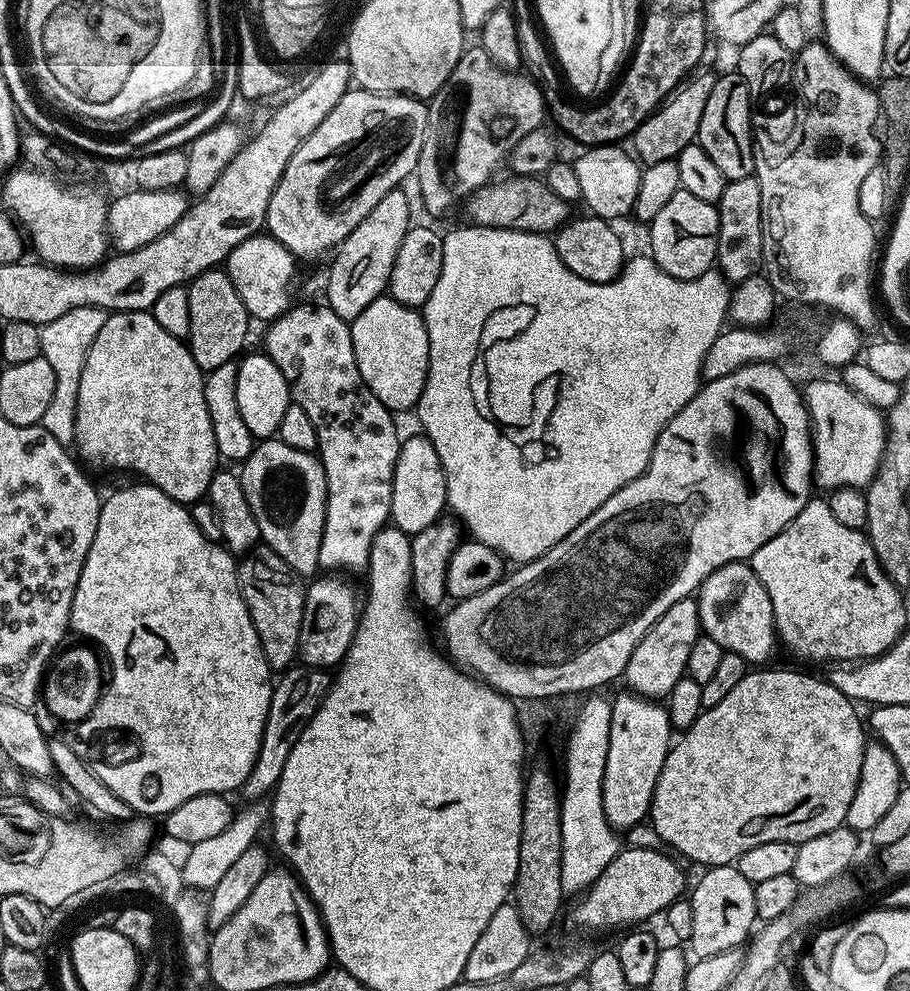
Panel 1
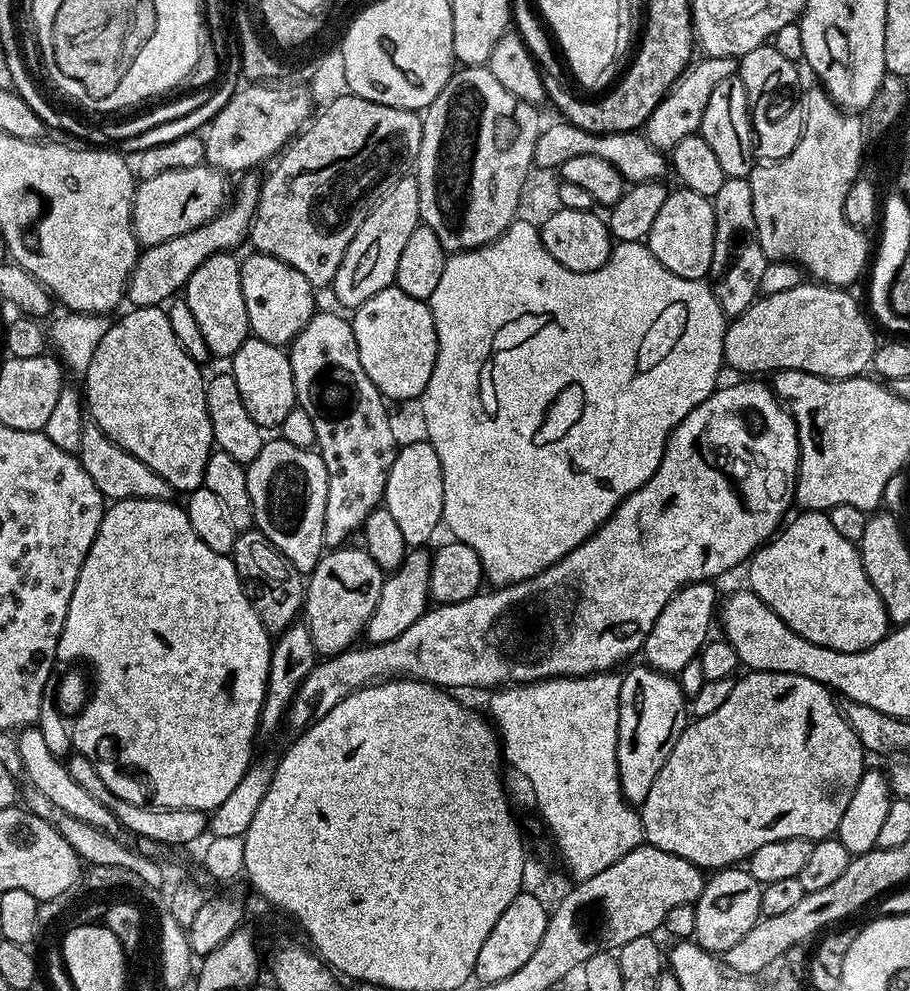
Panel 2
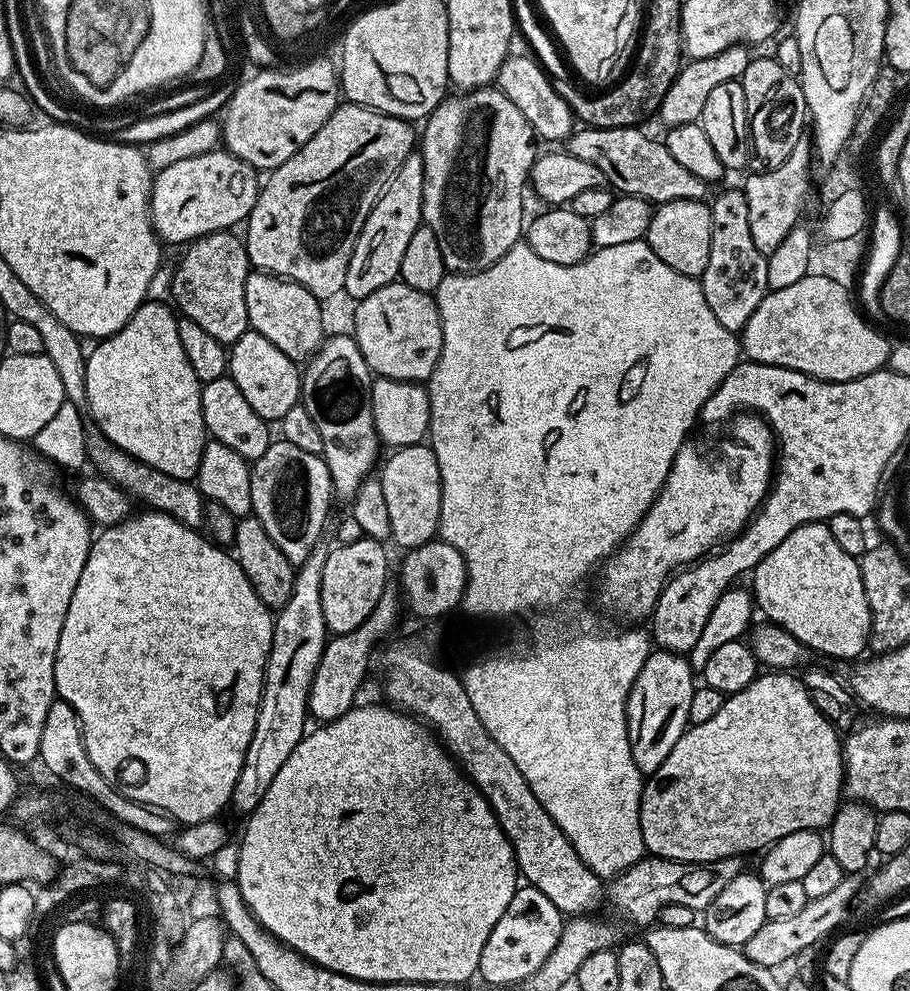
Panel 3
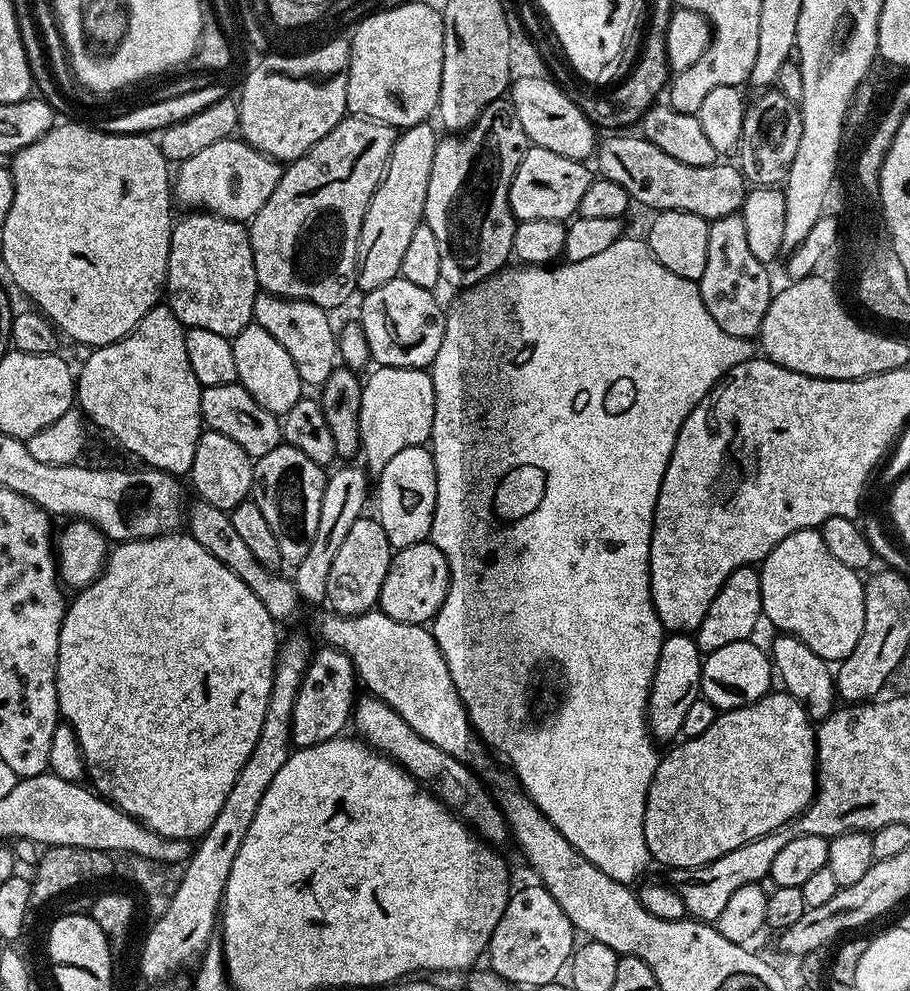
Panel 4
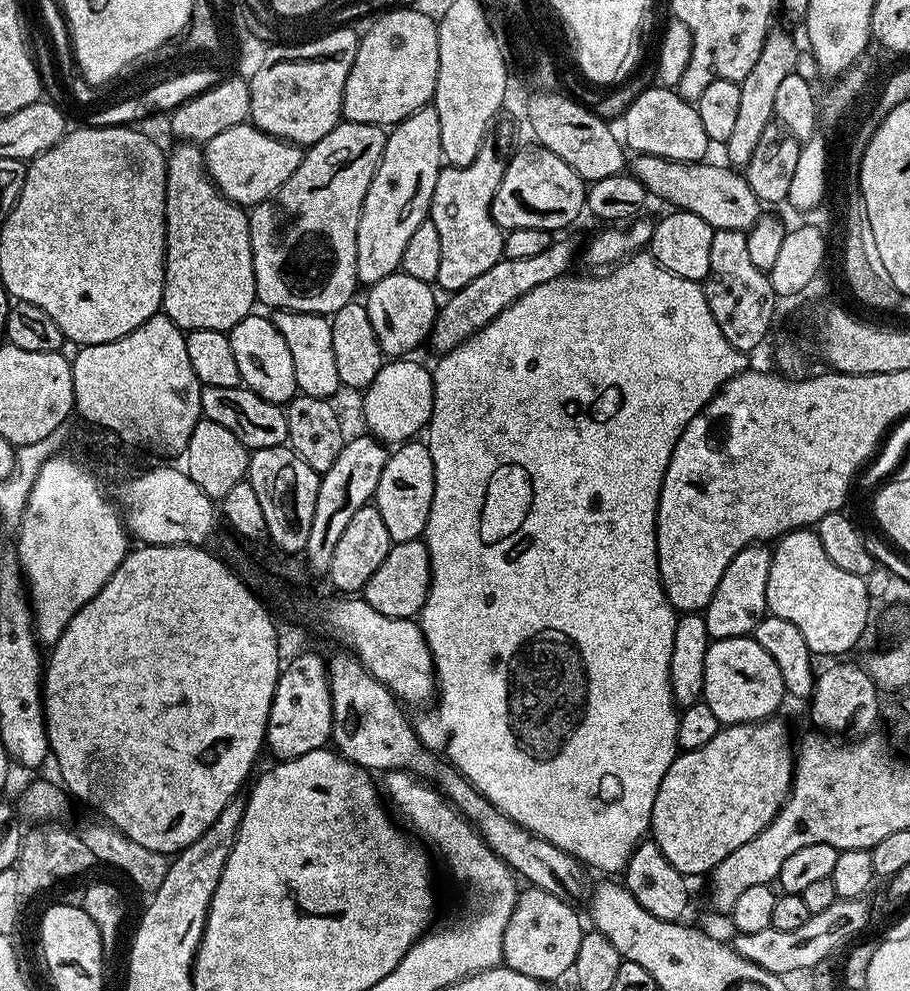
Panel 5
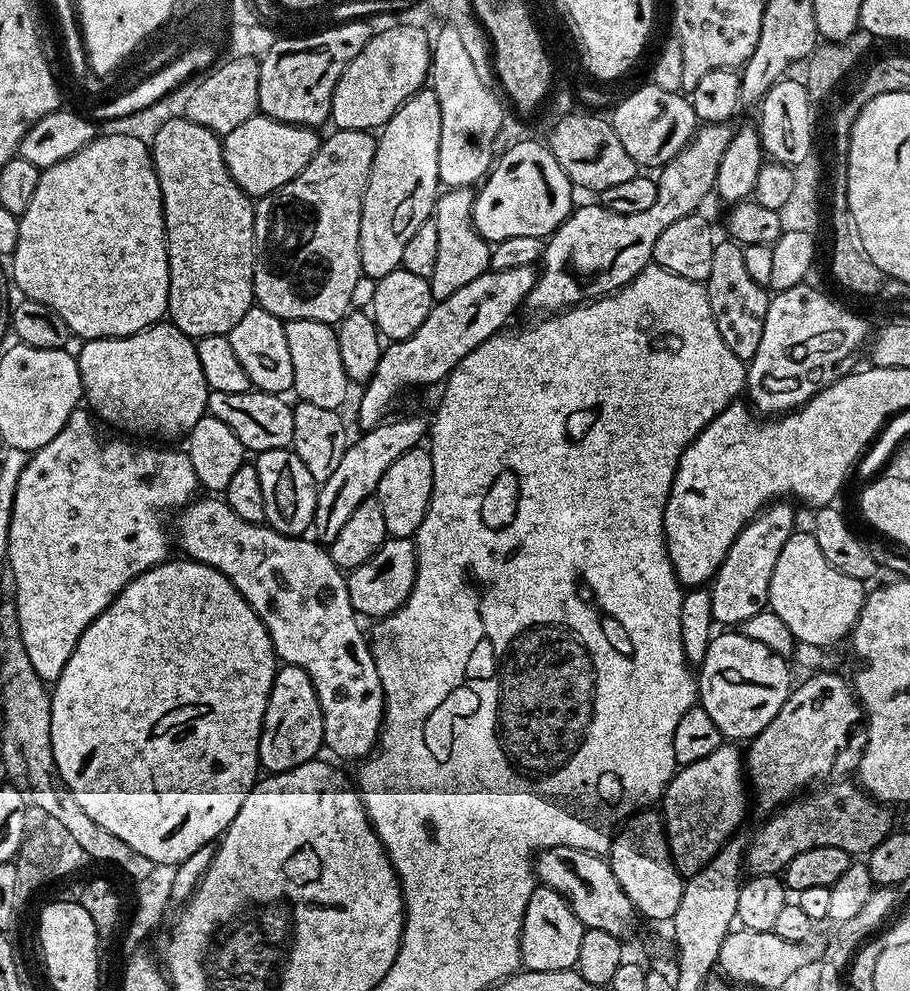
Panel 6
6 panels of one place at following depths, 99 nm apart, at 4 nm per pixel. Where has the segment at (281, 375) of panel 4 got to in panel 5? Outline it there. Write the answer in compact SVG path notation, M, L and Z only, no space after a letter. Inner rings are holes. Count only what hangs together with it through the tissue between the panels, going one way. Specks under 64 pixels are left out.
M253 314L242 318L242 322L238 322L238 326L227 333L227 338L234 350L234 358L238 361L238 374L243 387L266 398L266 402L281 406L287 405L297 395L294 358L290 358L290 346L286 346L286 338L278 334L267 315Z

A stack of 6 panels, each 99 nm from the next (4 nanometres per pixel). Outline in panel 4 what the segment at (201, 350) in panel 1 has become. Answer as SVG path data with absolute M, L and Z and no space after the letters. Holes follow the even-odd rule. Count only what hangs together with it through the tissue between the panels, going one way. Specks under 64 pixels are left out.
M189 211L172 225L168 279L166 281L166 303L180 319L185 329L201 328L214 334L235 338L248 324L253 323L252 311L258 295L256 271L248 228L241 221L227 220L212 212Z

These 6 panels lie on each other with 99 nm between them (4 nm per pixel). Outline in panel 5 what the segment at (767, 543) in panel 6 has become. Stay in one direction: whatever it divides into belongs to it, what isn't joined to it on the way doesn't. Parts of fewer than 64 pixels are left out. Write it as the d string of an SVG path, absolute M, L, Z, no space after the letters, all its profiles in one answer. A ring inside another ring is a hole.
M767 543L751 544L746 546L746 550L738 550L738 554L734 554L734 562L726 566L726 574L722 574L722 582L718 582L714 598L710 598L702 613L712 640L747 636L764 619L768 612L766 578L770 578L771 561L772 548Z

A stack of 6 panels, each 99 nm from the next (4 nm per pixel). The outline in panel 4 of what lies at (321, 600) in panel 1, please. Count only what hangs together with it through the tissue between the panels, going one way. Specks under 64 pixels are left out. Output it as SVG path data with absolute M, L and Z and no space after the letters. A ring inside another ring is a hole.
M365 514L356 520L330 566L330 582L326 582L326 604L332 607L329 609L338 616L361 616L363 612L373 611L380 603L382 582L386 570L390 570L393 551L379 519Z

